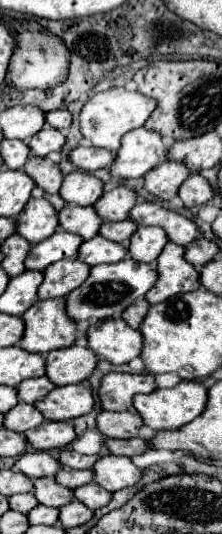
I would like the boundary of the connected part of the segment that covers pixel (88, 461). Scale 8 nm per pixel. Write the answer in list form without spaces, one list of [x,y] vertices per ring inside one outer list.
[[[63,449],[57,459],[65,467],[73,467],[73,469],[93,469],[93,465],[97,463],[99,455],[81,455],[81,453],[73,451],[73,449]]]

